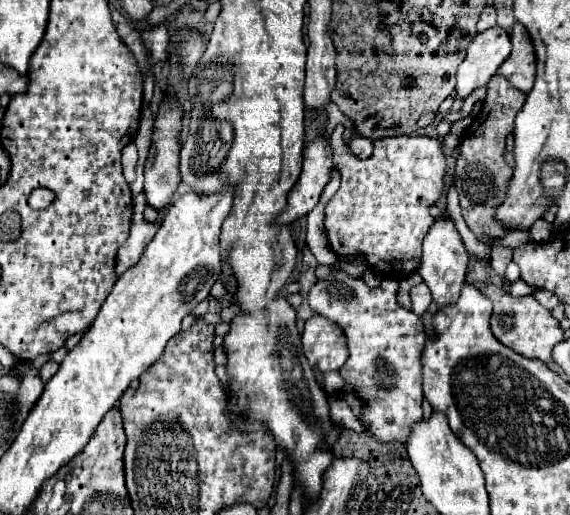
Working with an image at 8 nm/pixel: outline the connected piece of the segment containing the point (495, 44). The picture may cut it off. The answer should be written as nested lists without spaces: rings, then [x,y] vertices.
[[[493,26],[477,34],[477,38],[471,42],[467,50],[465,60],[457,70],[455,98],[465,100],[475,88],[485,86],[493,76],[493,70],[497,70],[497,66],[505,62],[509,50],[511,50],[509,34],[503,28]]]

